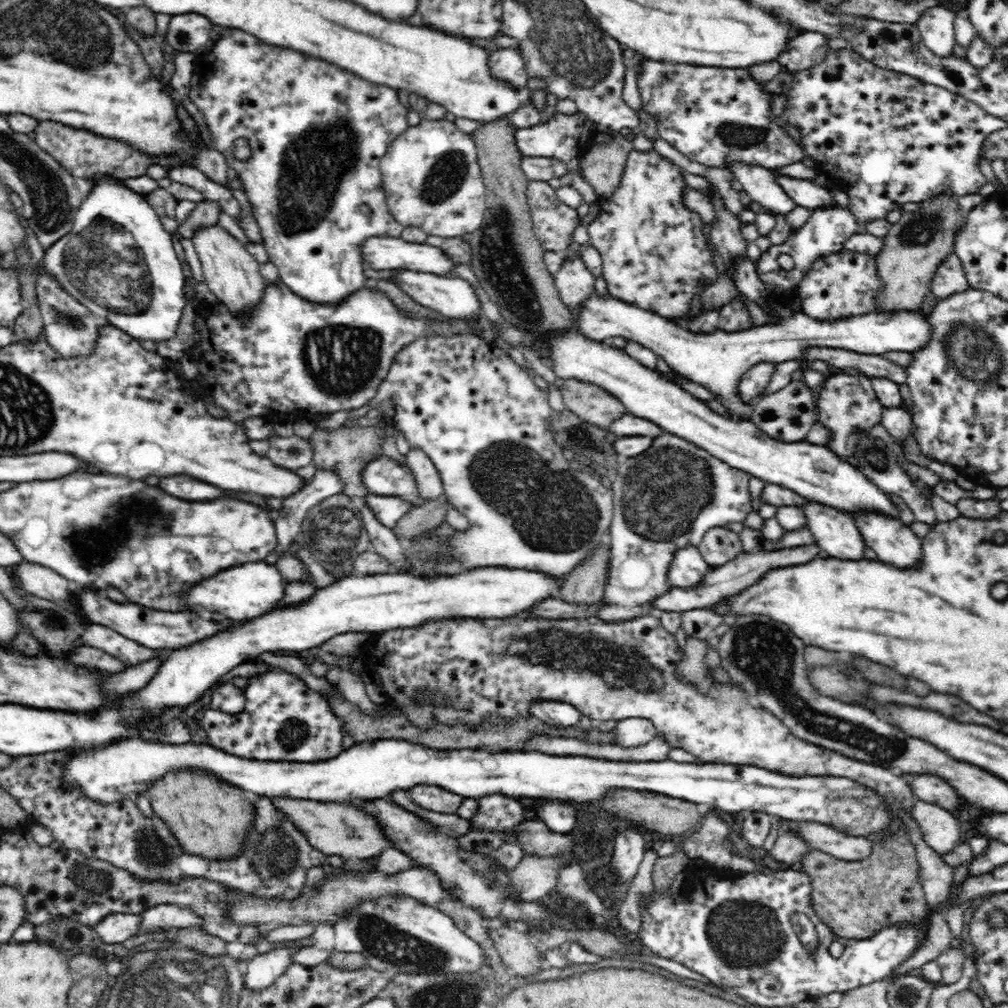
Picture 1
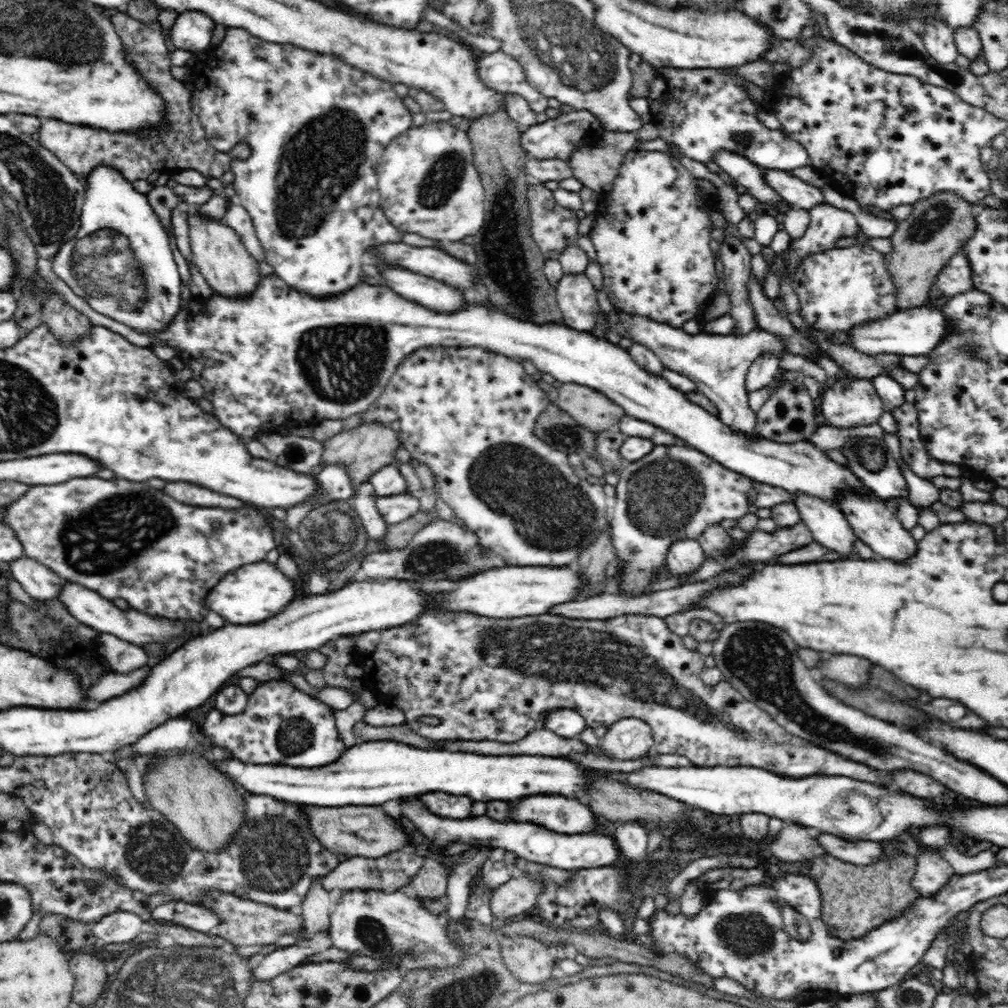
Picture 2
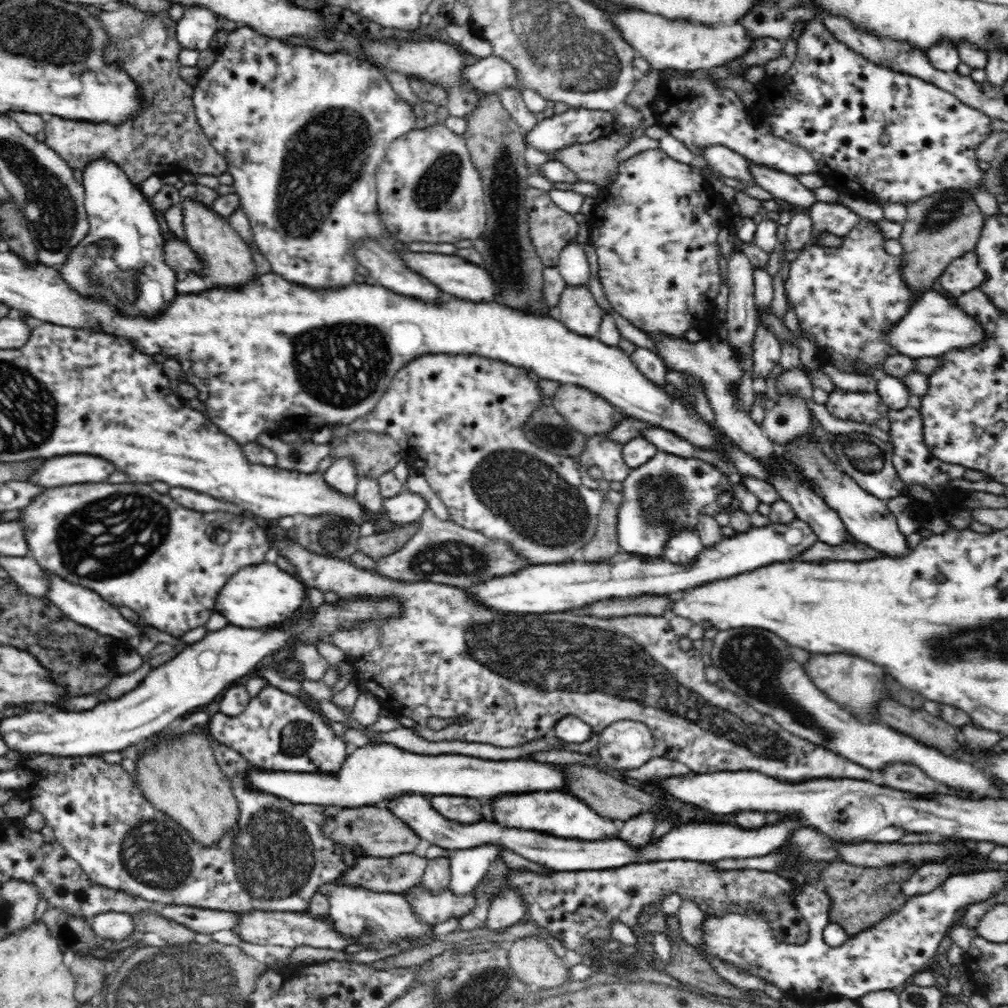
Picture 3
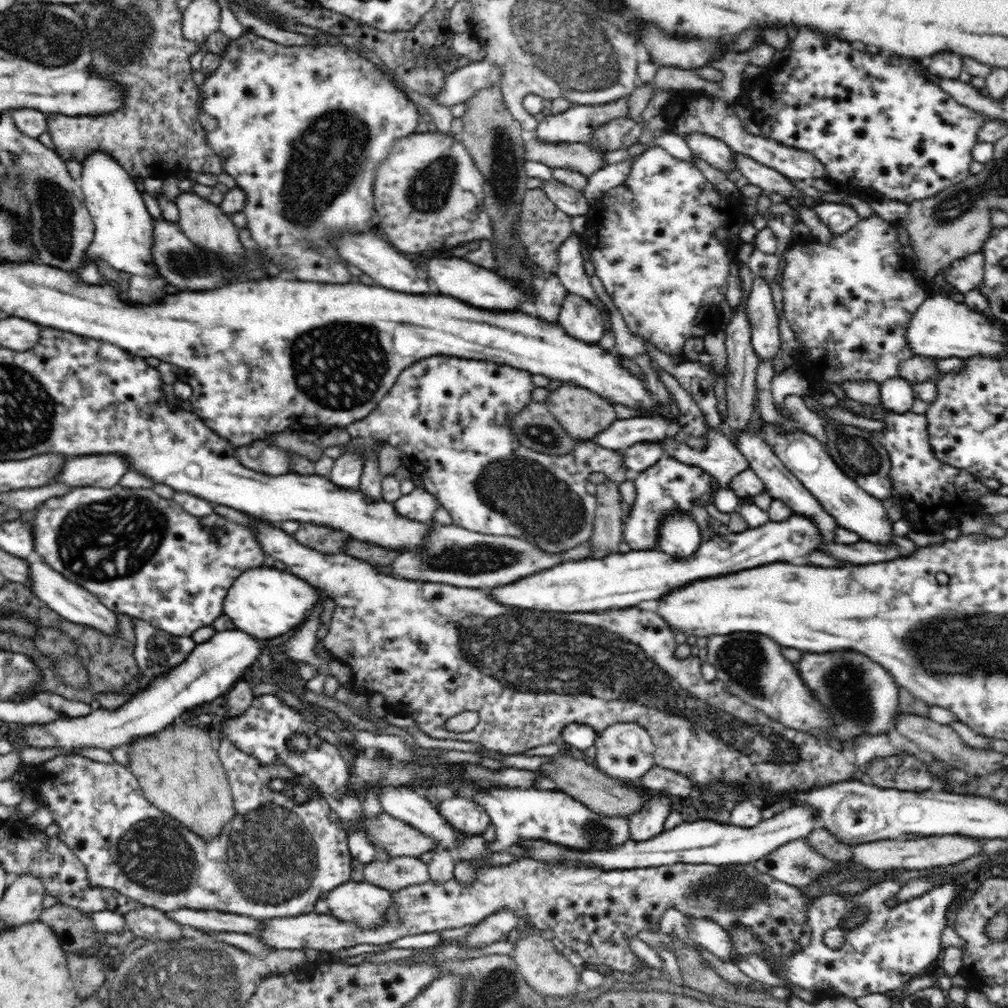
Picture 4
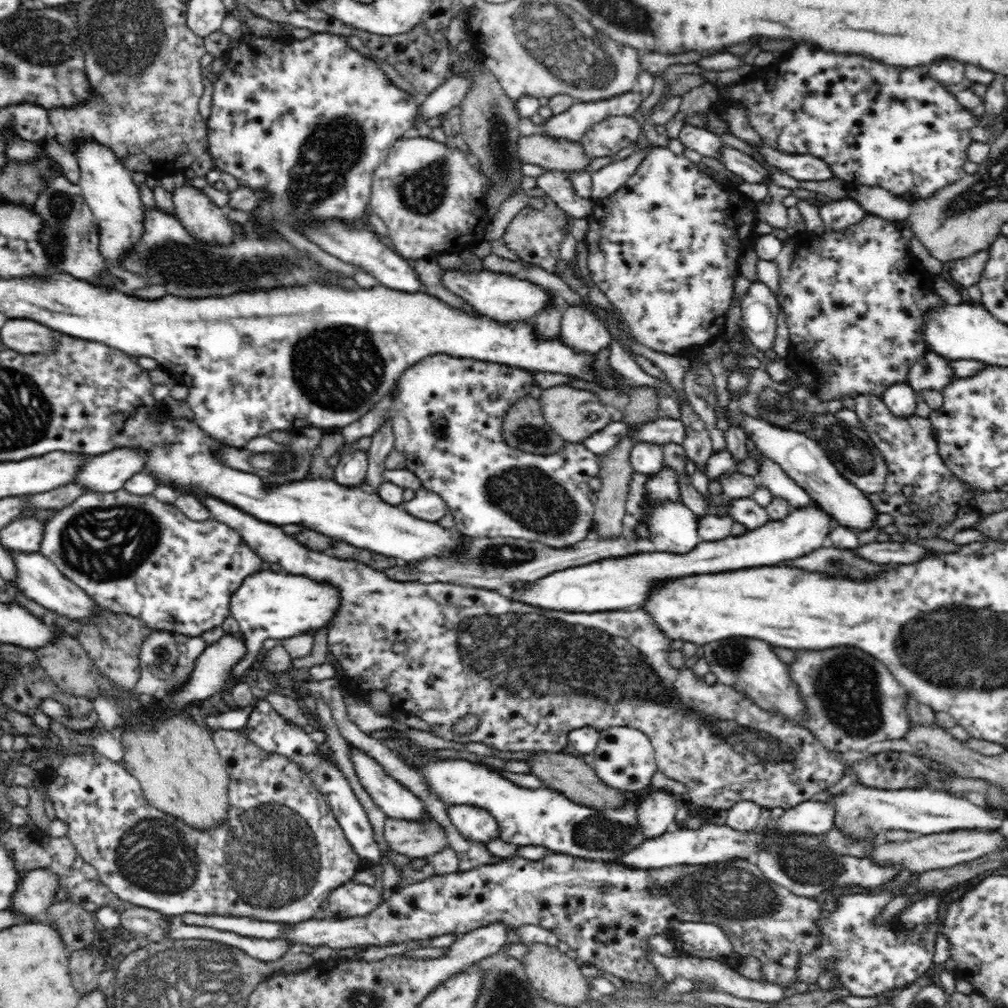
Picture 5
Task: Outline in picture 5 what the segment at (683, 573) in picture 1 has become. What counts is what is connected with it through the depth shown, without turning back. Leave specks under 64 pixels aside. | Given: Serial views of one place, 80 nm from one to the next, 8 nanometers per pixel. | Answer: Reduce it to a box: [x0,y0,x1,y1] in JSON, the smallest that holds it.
[639,499,701,554]

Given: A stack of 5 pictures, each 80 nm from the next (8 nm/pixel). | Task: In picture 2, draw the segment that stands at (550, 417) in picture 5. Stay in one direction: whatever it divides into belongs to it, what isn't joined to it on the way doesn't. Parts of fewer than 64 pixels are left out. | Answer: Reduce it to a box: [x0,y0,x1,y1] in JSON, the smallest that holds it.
[554,382,625,434]

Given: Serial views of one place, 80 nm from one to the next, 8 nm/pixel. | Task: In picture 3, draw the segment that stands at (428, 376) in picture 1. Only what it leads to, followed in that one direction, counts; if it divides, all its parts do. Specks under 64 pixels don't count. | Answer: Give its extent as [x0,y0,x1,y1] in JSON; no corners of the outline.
[349,353,630,565]

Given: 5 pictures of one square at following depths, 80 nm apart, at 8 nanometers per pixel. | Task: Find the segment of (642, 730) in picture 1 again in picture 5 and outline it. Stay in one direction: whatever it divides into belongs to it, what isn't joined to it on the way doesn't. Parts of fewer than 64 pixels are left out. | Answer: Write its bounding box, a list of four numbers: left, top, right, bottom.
[594,727,657,797]

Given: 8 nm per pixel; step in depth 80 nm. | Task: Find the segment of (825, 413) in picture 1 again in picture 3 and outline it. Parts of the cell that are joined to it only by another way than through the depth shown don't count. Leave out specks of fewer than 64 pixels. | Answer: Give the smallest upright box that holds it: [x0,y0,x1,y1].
[825,388,889,425]

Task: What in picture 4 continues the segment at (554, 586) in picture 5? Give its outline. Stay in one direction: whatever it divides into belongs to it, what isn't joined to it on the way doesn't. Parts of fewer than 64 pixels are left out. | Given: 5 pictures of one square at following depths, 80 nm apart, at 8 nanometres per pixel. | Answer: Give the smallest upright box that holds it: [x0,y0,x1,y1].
[487,514,823,612]

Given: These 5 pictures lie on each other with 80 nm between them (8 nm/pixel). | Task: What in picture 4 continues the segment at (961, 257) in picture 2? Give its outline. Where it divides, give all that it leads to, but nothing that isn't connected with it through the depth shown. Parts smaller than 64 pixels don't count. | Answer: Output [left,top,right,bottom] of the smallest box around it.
[944,253,985,294]

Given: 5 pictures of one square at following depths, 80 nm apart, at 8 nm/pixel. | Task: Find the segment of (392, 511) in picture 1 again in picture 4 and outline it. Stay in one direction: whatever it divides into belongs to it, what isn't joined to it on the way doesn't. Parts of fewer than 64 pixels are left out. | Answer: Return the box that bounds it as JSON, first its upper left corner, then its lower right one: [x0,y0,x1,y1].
[392,487,441,523]

